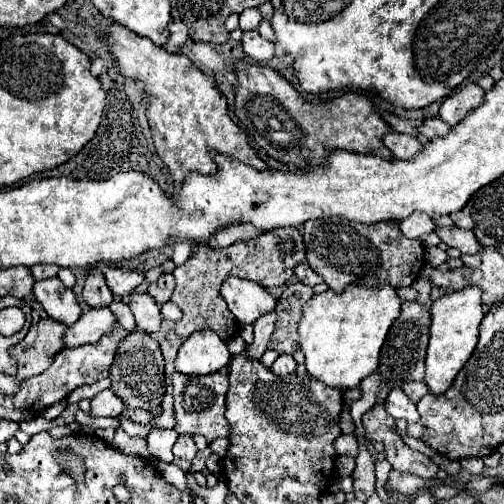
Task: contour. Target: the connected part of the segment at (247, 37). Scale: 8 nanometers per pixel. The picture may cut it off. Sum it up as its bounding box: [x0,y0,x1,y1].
[242,31,274,63]

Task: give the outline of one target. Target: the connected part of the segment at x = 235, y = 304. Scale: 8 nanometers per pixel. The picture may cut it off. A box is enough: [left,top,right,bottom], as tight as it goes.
[222,277,276,325]

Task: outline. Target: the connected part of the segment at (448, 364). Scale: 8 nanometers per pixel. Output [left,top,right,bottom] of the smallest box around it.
[426,287,484,395]

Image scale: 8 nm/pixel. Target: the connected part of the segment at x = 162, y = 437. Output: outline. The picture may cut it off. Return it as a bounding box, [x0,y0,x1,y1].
[148,429,178,463]

